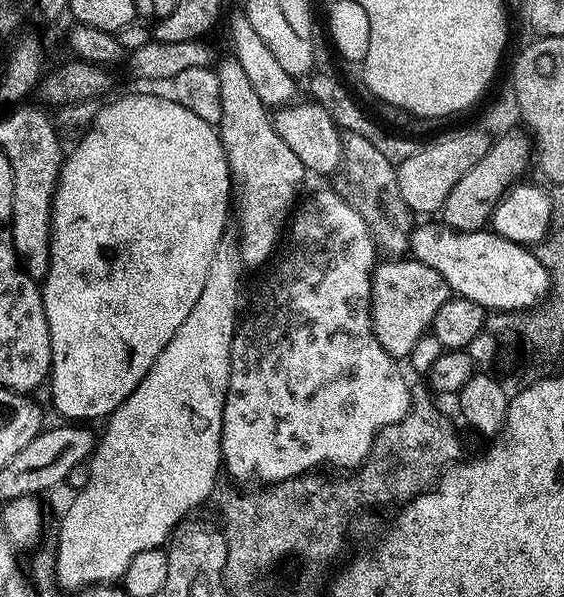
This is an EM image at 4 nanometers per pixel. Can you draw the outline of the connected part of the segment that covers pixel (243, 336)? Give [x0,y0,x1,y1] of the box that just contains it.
[222,189,414,484]

